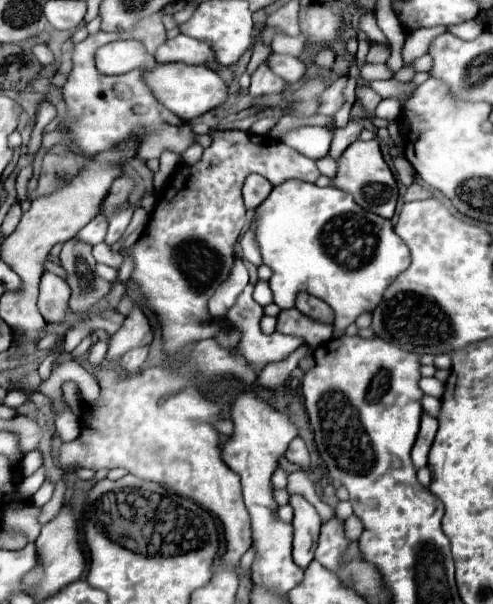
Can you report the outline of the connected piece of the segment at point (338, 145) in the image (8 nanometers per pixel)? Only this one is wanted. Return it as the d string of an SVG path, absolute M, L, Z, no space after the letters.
M350 121L346 127L336 129L336 131L334 131L332 145L330 145L330 155L332 155L334 159L338 159L338 157L342 155L342 151L344 151L350 143L354 143L354 141L358 139L358 135L360 135L362 129L364 129L364 125L358 123L358 121Z

